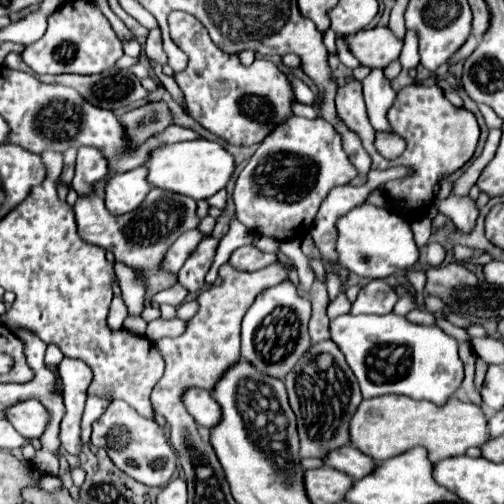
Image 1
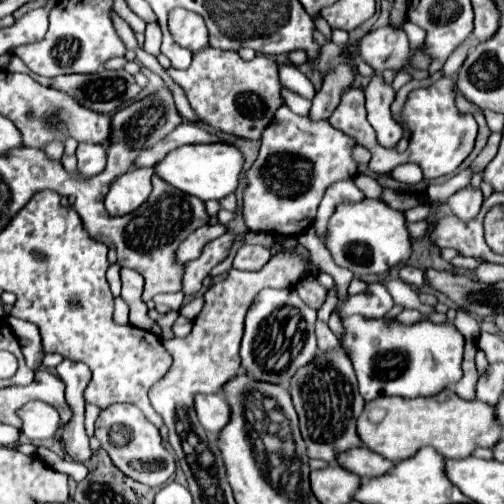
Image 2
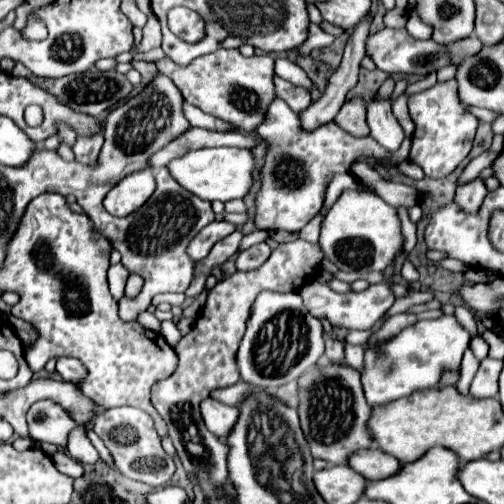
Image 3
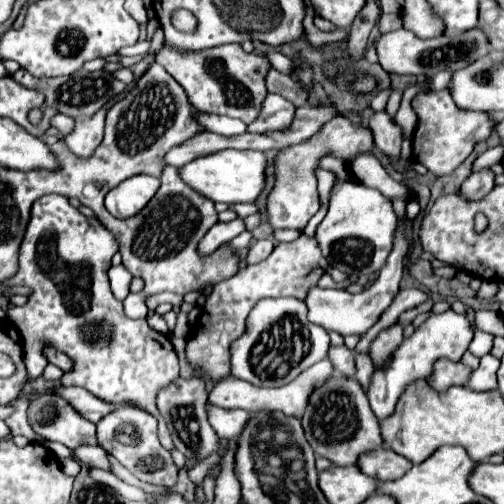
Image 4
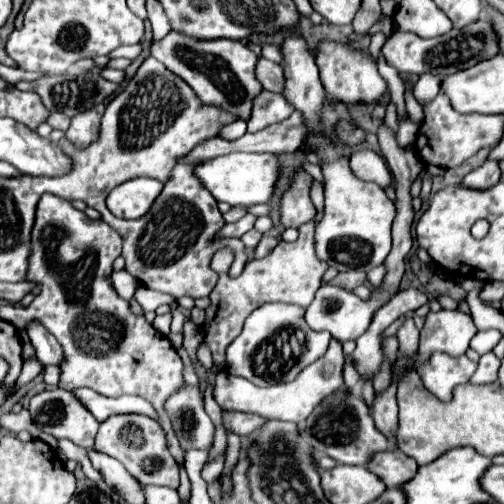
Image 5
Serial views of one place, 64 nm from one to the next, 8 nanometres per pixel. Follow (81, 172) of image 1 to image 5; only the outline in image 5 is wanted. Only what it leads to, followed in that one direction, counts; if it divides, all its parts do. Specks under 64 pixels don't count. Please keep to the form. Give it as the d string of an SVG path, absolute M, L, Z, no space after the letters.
M98 104L96 108L88 112L80 112L72 118L70 128L66 130L66 138L76 146L76 148L86 148L100 136L100 120L104 114L104 104Z

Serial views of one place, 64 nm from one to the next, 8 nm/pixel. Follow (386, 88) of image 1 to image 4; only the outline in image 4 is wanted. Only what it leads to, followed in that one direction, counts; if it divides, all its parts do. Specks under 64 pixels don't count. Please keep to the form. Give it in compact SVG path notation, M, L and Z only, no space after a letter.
M386 110L374 112L370 116L370 130L374 134L374 142L380 148L380 152L384 152L388 156L400 154L402 128L392 120L392 116Z

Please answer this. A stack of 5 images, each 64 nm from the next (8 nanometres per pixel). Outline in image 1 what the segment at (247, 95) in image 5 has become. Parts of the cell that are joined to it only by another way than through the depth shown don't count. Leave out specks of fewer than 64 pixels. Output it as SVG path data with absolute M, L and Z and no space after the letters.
M170 12L170 36L176 46L188 54L190 62L174 80L184 92L188 112L206 130L234 146L260 144L268 132L280 126L288 116L294 116L294 90L286 74L268 60L254 60L252 66L242 66L236 54L222 52L208 36L206 28L186 12Z

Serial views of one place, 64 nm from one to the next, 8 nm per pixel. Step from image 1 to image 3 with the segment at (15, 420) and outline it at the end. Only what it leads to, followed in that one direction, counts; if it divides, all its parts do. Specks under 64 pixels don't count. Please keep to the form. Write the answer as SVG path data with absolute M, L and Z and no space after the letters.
M40 400L32 404L26 414L26 420L32 440L62 446L66 446L68 432L76 426L76 422L52 400Z

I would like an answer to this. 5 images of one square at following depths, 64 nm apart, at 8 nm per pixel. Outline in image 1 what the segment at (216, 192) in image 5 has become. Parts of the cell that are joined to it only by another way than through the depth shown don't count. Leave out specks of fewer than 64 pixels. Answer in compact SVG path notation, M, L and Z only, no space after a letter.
M200 138L200 140L164 144L160 148L154 148L148 154L144 166L148 168L148 184L152 188L164 188L168 192L190 196L194 200L204 200L226 186L234 170L234 160L218 142Z

